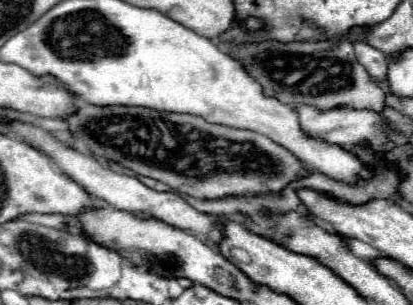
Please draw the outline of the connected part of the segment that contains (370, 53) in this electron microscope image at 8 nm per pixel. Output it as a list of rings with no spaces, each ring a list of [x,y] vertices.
[[[356,40],[354,42],[354,50],[356,50],[358,62],[368,70],[368,74],[372,76],[372,80],[384,80],[386,78],[388,60],[386,60],[384,52],[376,50],[374,46],[370,46],[364,40]]]

